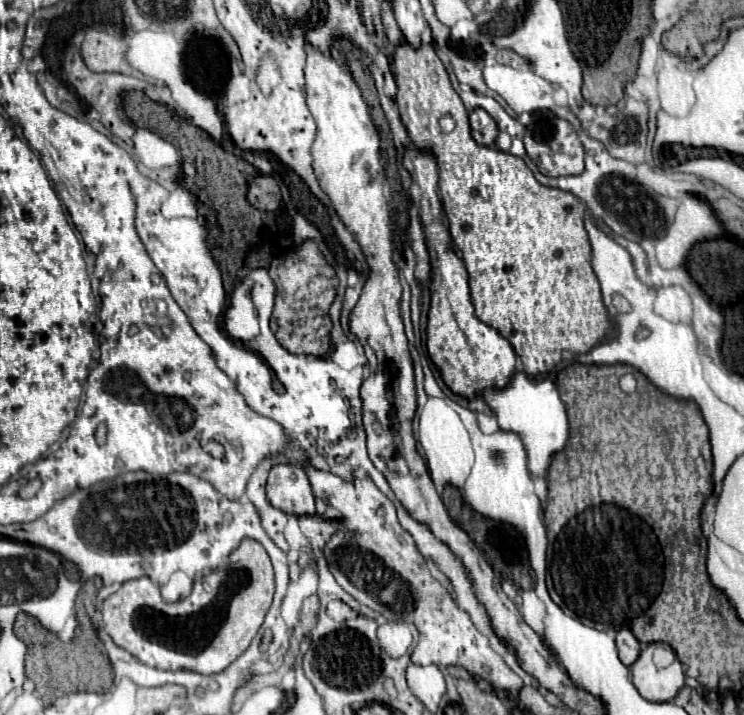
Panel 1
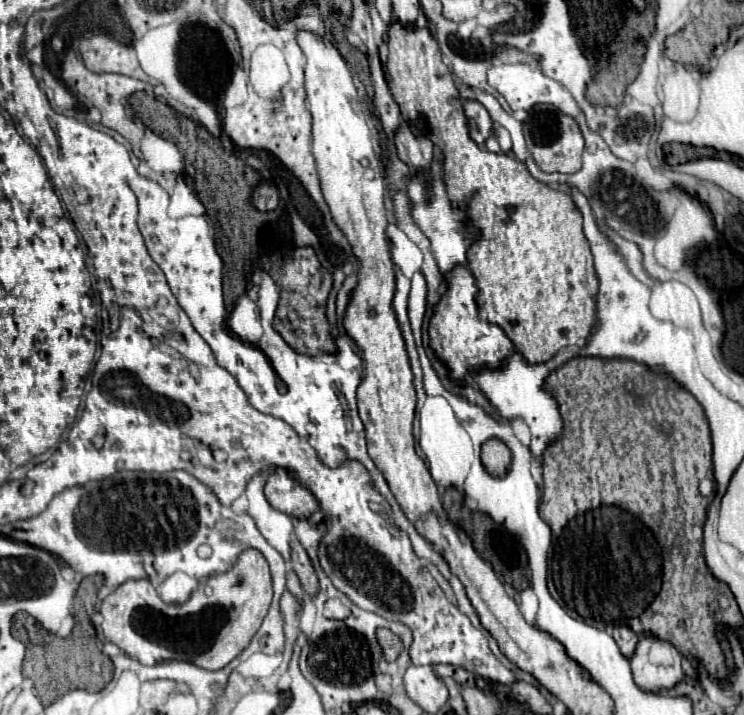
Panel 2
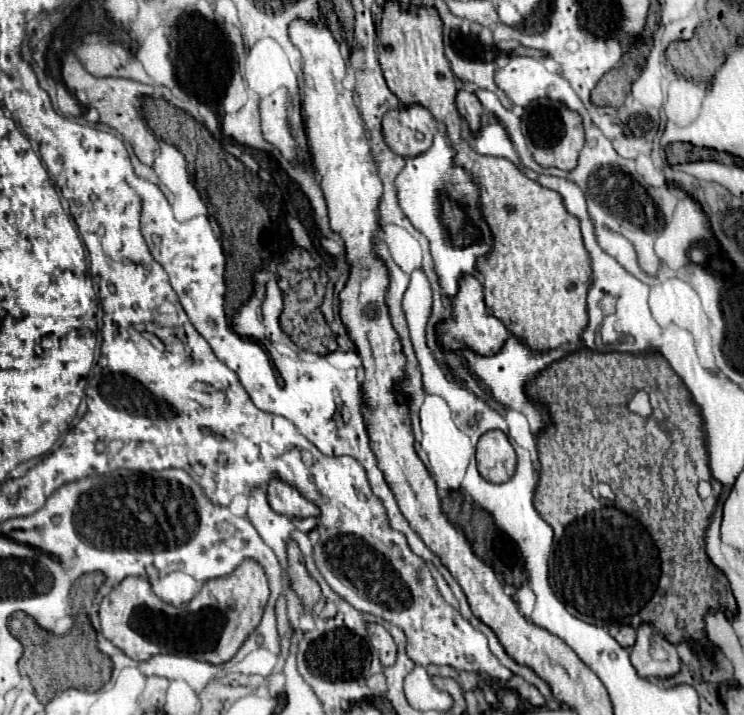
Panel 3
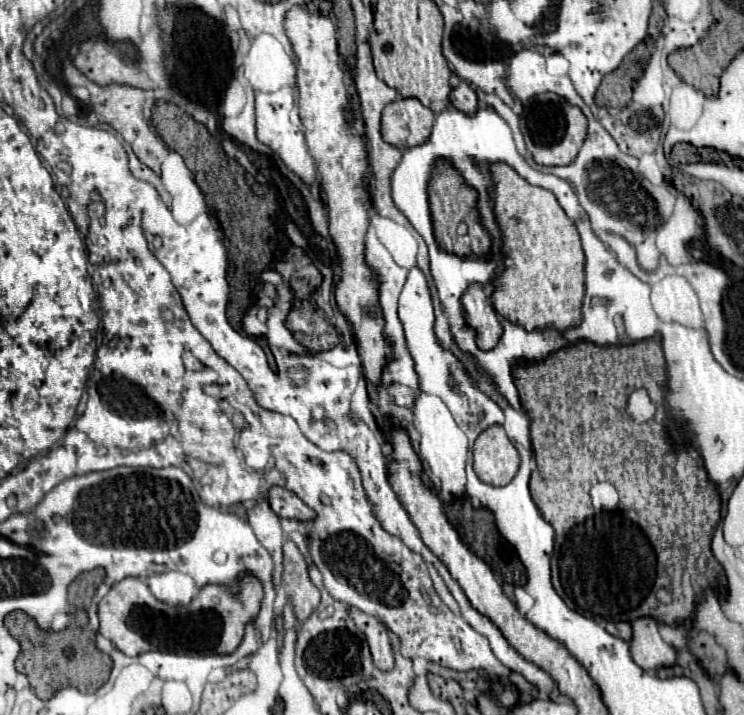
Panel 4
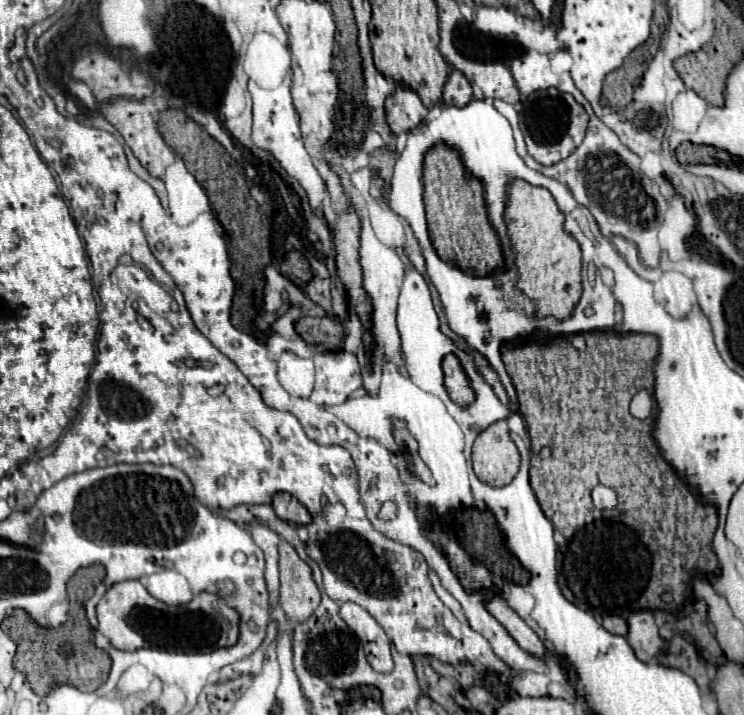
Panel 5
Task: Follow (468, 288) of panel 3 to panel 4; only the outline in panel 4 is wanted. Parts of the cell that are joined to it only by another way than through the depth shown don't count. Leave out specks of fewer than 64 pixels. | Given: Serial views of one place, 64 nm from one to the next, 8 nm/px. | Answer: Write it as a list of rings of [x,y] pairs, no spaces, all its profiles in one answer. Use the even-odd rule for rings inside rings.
[[[472,284],[470,292],[462,296],[462,310],[466,312],[466,320],[474,324],[474,332],[478,332],[478,348],[494,348],[498,336],[502,336],[502,324],[480,284]]]

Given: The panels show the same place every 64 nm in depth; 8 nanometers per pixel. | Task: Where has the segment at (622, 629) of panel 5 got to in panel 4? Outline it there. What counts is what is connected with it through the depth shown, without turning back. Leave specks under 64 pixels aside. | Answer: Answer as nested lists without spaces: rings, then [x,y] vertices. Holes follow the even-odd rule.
[[[618,622],[618,624],[608,624],[606,630],[612,634],[612,636],[618,636],[620,640],[626,640],[630,642],[632,640],[632,626],[628,622]]]

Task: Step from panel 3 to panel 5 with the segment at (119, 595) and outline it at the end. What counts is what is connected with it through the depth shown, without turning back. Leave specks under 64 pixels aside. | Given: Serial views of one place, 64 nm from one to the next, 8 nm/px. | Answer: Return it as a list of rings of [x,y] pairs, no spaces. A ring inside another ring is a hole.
[[[124,580],[124,582],[118,582],[114,584],[104,596],[102,600],[98,602],[96,606],[96,612],[98,612],[98,630],[112,642],[114,648],[118,650],[124,650],[124,652],[134,652],[140,648],[140,636],[126,624],[126,618],[130,614],[130,610],[136,606],[136,604],[144,604],[144,606],[150,606],[150,608],[156,608],[156,610],[168,610],[168,604],[162,604],[160,600],[156,600],[138,580]]]

